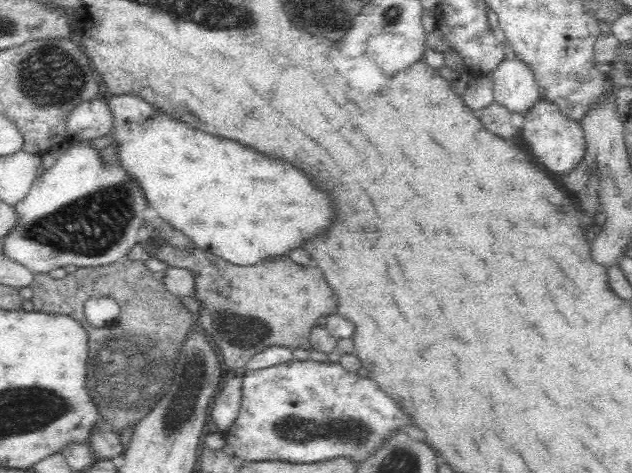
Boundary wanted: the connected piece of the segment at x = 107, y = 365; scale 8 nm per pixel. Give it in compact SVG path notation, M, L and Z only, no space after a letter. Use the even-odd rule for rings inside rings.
M125 257L112 264L78 267L63 279L52 279L48 274L36 272L31 284L34 309L44 313L64 313L76 317L89 331L90 359L88 367L89 394L100 405L108 425L116 432L128 424L135 424L150 405L168 390L171 369L175 363L176 349L183 334L195 323L196 315L182 303L184 297L172 294L166 288L166 272L151 271L144 260ZM95 297L108 297L118 304L118 315L108 327L94 327L86 317L85 303Z

